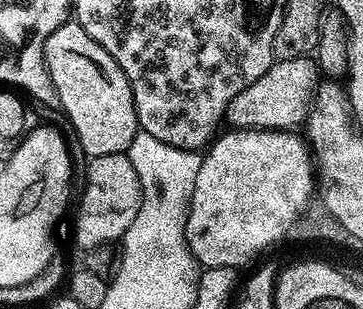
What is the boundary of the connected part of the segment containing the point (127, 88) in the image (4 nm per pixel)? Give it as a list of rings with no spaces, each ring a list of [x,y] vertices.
[[[74,19],[66,20],[48,35],[44,59],[48,75],[56,87],[61,112],[66,112],[83,154],[92,158],[126,153],[140,130],[132,87],[120,63],[116,63],[116,59],[112,59],[112,55],[108,55],[108,51],[104,51],[104,47],[100,47],[100,43],[96,43],[96,39],[92,39],[92,35],[88,35],[88,31]]]

